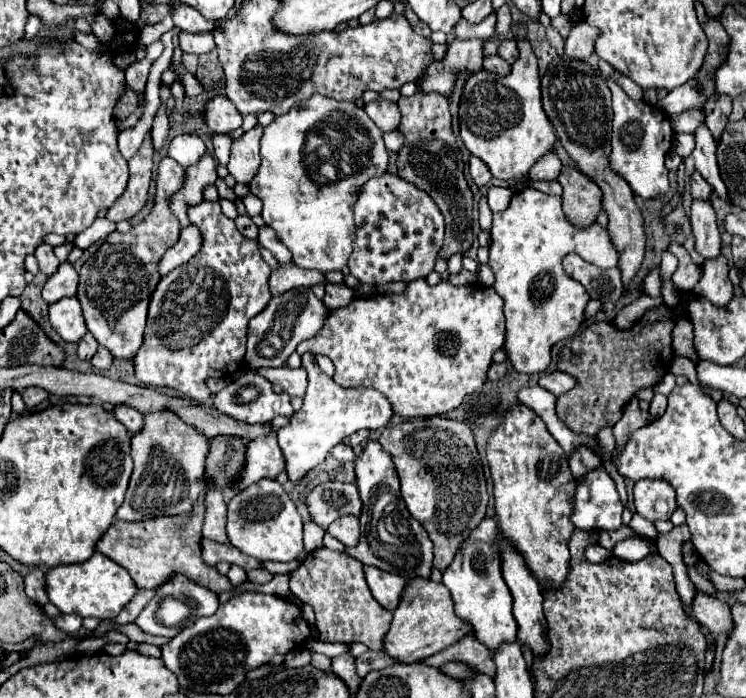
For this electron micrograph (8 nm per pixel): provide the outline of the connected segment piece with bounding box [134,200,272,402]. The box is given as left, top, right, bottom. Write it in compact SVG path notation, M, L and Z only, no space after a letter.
M204 200L202 204L188 208L188 220L200 228L204 244L194 258L174 268L174 272L168 272L156 286L148 308L144 344L134 356L134 368L136 378L146 386L168 386L188 394L194 400L206 402L210 398L206 378L230 376L234 372L232 368L236 368L236 372L242 368L246 354L248 322L250 318L260 314L272 298L268 290L268 278L272 270L260 254L258 240L242 236L234 220L222 214L218 202Z

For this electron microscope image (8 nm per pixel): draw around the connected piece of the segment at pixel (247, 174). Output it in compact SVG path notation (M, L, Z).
M254 126L252 130L244 132L240 138L232 142L232 152L230 152L230 162L228 170L236 178L236 182L246 184L254 178L260 166L260 136L262 128Z

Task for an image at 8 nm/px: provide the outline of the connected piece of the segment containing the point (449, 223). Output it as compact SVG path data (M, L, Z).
M418 90L414 96L406 98L402 96L398 100L402 122L398 130L404 134L406 142L402 150L398 152L398 176L402 180L408 180L416 184L416 188L422 188L426 194L432 196L432 200L438 204L438 210L444 216L446 222L446 236L444 246L438 258L450 258L454 254L462 254L462 248L470 248L472 244L472 190L464 178L464 162L462 154L456 146L456 138L452 134L450 124L450 110L446 96L438 92L424 92Z

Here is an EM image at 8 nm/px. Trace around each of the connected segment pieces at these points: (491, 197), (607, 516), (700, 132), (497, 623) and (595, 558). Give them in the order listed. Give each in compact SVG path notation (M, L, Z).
M490 188L488 190L488 204L490 204L490 210L492 212L502 212L508 204L510 204L510 198L512 198L512 190L510 188Z
M604 468L588 472L582 480L578 480L574 494L574 514L572 522L582 530L618 530L622 526L624 504L616 492L616 484Z
M703 124L694 132L694 138L696 138L696 148L694 148L692 156L696 160L696 170L706 178L706 182L722 198L728 200L728 190L726 190L726 184L720 178L720 170L718 170L718 162L716 162L716 140L714 140L714 136Z
M484 518L474 532L458 548L450 568L442 572L442 584L452 592L456 612L466 620L476 638L490 650L496 650L502 642L514 642L518 624L512 616L512 596L502 578L502 558L500 558L500 530L494 518Z
M592 542L592 544L586 548L586 558L588 558L590 562L602 562L602 560L606 560L608 556L610 556L610 550L602 548L602 546L596 544L596 542Z

